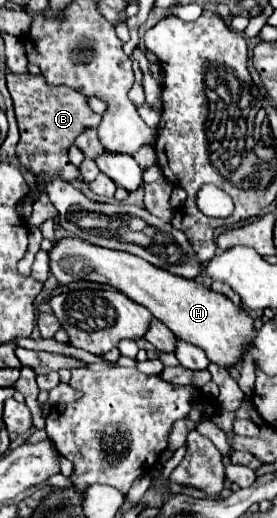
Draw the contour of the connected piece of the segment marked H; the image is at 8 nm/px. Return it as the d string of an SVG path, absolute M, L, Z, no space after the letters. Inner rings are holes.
M79 238L59 240L49 254L51 272L55 274L59 284L87 280L117 288L127 298L145 306L159 322L163 322L173 332L175 338L205 350L209 362L217 366L231 368L241 364L245 350L255 340L253 318L245 312L243 306L235 306L227 296L213 292L211 288L205 288L195 280L185 280L163 268L151 266L139 256L79 242Z

